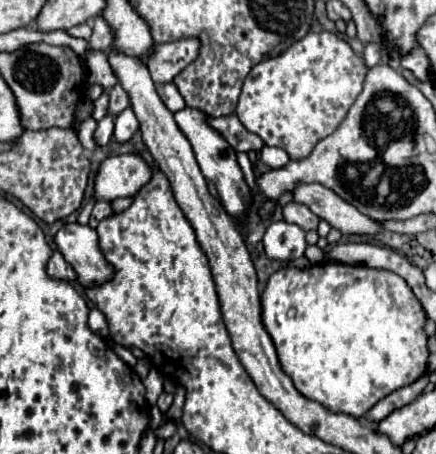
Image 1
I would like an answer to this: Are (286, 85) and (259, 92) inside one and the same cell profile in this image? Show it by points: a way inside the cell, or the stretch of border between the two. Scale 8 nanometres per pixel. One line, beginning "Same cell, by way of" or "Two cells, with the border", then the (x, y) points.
Same cell, by way of (273, 90)

